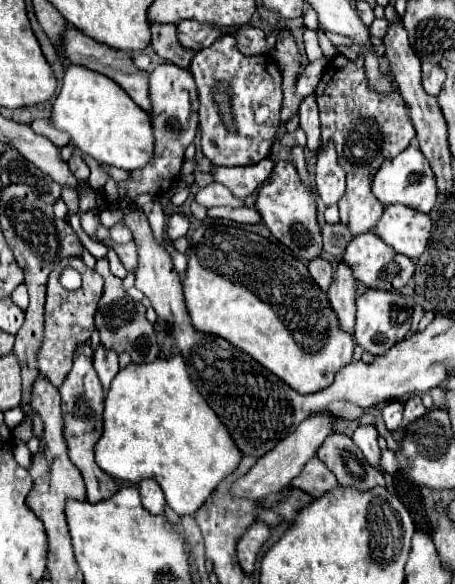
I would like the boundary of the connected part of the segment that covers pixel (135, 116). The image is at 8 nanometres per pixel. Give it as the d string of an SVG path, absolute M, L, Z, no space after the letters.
M67 66L61 92L53 102L51 124L53 128L67 132L71 144L101 164L117 166L123 170L137 170L143 168L153 154L149 114L137 106L131 96L111 78L83 66Z

